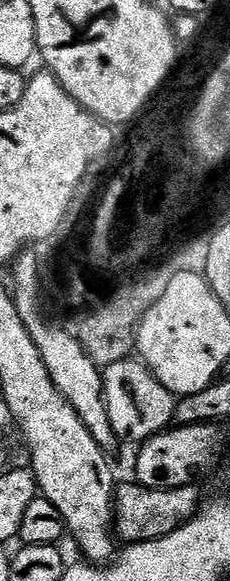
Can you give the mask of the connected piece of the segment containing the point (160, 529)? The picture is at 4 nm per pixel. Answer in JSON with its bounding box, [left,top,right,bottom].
[115,483,203,545]

